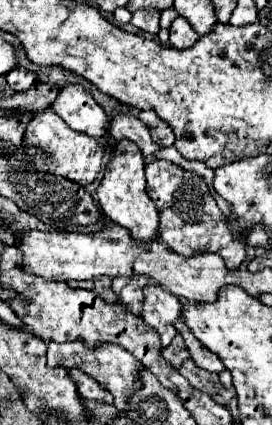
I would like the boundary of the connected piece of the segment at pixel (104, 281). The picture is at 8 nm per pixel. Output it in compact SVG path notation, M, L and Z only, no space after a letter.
M101 276L101 278L97 278L97 280L87 280L87 282L77 282L77 280L69 280L67 282L71 288L87 288L87 290L91 290L91 292L95 292L97 296L101 296L105 302L109 302L109 304L115 304L117 300L115 300L115 296L111 294L111 278L107 278L107 276Z

